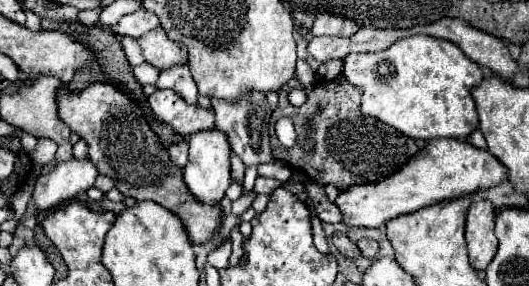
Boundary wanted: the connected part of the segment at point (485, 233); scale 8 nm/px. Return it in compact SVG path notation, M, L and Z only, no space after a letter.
M485 198L473 200L467 210L465 240L469 248L469 260L475 270L485 270L497 252L497 240L493 234L495 208Z

